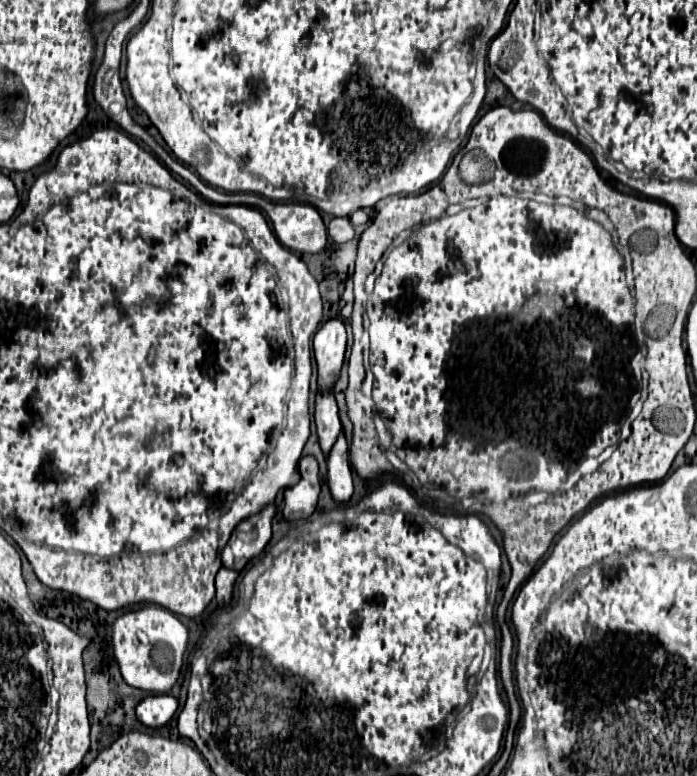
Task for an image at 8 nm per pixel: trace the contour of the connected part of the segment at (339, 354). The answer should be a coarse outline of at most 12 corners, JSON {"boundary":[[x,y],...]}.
{"boundary":[[340,318],[314,336],[318,386],[332,388],[346,352]]}

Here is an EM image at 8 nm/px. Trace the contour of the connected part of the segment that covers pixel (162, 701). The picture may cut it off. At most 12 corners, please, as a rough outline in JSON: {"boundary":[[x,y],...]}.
{"boundary":[[150,694],[136,706],[144,726],[164,726],[176,712],[170,694]]}

